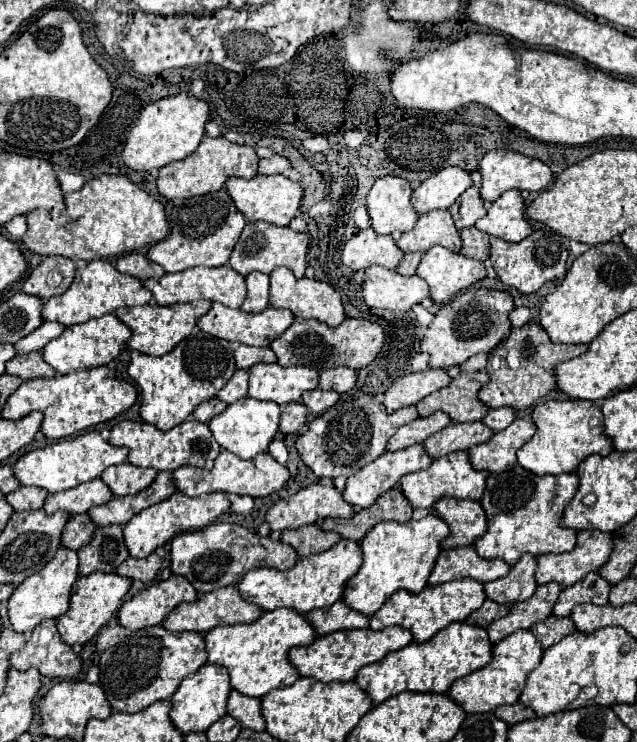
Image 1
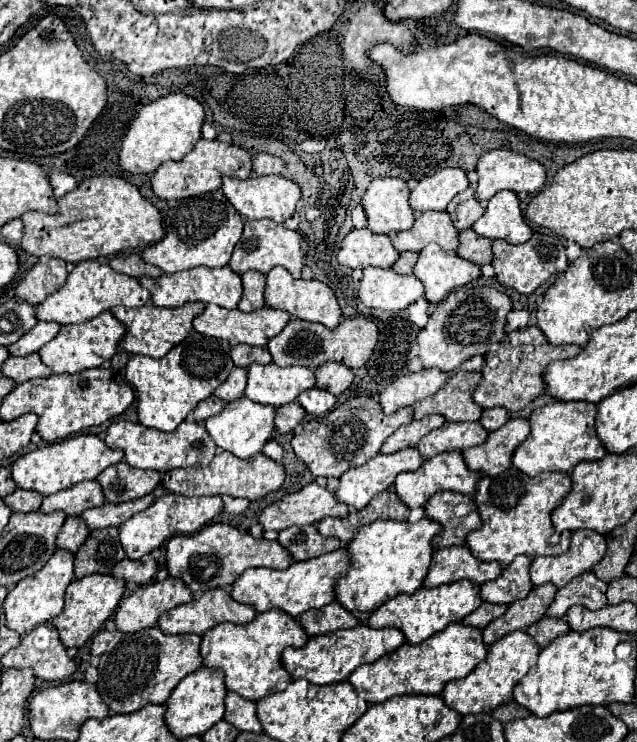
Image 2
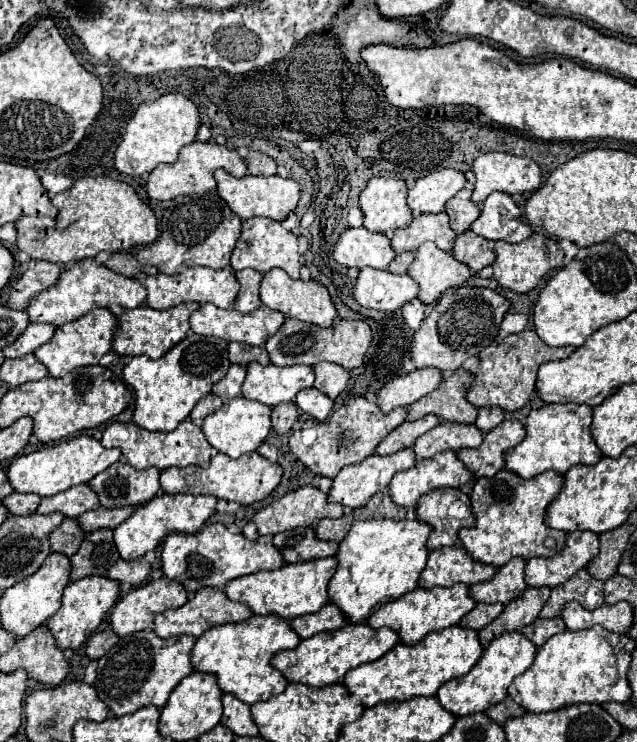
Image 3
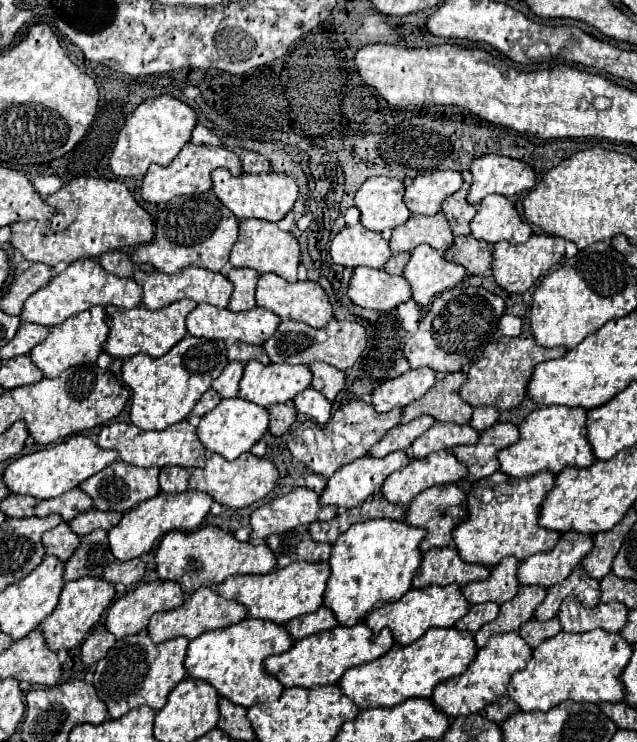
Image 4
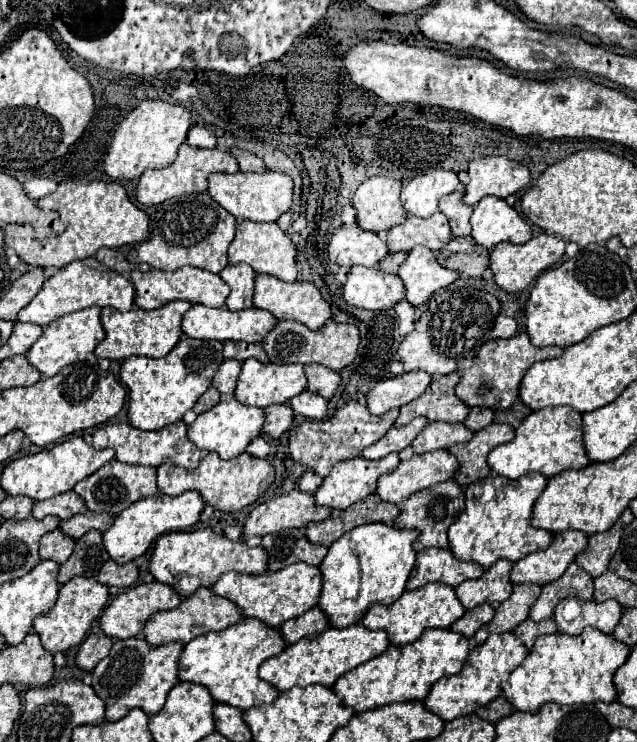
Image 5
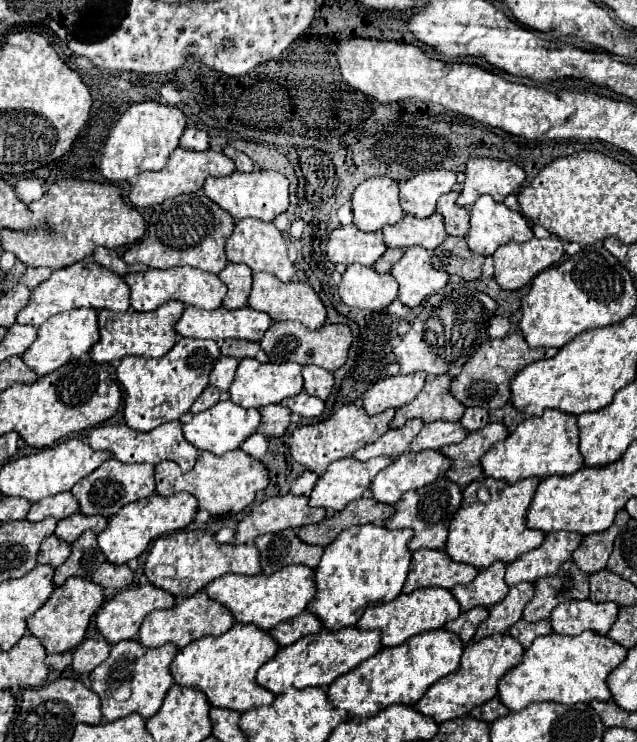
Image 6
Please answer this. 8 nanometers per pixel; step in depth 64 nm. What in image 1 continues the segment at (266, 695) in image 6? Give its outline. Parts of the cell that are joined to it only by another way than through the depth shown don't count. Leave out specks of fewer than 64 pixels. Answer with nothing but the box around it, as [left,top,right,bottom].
[204,608,316,698]

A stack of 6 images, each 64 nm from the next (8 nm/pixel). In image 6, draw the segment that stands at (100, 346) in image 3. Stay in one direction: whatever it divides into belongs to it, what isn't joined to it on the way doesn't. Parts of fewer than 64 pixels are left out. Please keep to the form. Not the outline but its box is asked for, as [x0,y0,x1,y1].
[22,308,100,376]

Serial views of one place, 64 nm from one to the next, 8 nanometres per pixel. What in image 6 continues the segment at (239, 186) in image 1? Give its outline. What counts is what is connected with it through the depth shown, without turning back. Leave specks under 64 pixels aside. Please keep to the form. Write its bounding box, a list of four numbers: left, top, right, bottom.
[204,170,290,222]

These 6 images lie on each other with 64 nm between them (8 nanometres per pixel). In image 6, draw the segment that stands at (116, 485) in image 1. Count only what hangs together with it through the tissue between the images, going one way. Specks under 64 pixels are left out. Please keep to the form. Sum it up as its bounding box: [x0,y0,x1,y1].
[72,458,156,516]

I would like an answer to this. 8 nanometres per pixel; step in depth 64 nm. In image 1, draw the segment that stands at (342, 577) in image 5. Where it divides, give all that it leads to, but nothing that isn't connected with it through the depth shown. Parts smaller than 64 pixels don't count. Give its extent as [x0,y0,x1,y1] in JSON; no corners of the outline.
[344,514,448,616]

